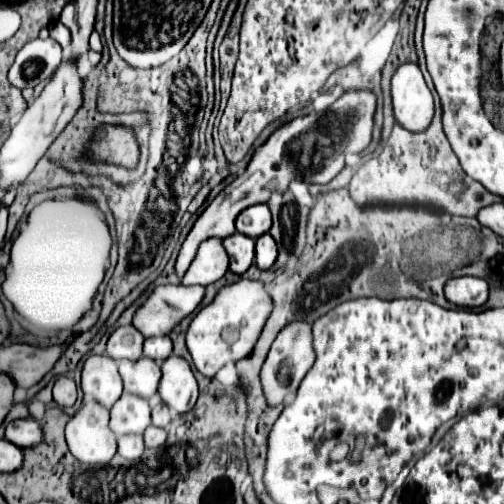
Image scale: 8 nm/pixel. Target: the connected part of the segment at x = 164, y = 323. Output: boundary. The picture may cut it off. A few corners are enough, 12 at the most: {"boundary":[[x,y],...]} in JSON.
{"boundary":[[160,285],[136,311],[144,337],[168,335],[202,285]]}

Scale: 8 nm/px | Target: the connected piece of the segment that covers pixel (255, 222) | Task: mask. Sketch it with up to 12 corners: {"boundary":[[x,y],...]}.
{"boundary":[[268,205],[248,207],[236,217],[236,231],[252,239],[270,231]]}

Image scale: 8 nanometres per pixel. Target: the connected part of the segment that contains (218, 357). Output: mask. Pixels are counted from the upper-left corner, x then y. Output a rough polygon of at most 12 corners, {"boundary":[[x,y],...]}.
{"boundary":[[262,283],[222,287],[186,331],[198,371],[244,359],[272,311]]}

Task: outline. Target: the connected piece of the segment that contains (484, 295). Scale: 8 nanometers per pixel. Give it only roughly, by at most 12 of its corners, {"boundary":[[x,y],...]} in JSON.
{"boundary":[[456,277],[444,287],[446,299],[460,307],[482,307],[488,283]]}

